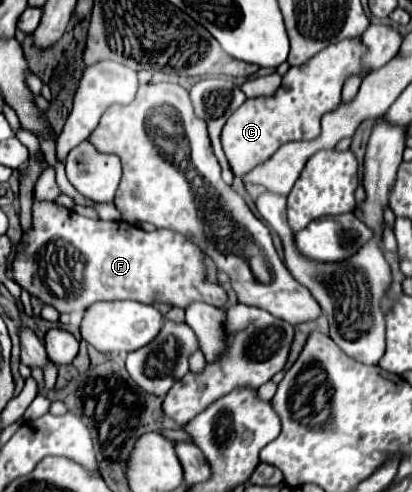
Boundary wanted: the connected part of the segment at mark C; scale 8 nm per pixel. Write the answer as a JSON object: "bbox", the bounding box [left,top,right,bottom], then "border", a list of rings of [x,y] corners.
{"bbox":[221,38,365,176],"border":[[[347,38],[317,52],[309,62],[289,68],[279,90],[269,98],[249,98],[227,120],[221,142],[229,166],[235,176],[245,176],[255,166],[275,154],[275,150],[291,140],[313,140],[321,134],[319,120],[323,114],[337,110],[341,102],[341,88],[353,74],[363,76],[365,44],[361,38]]]}

